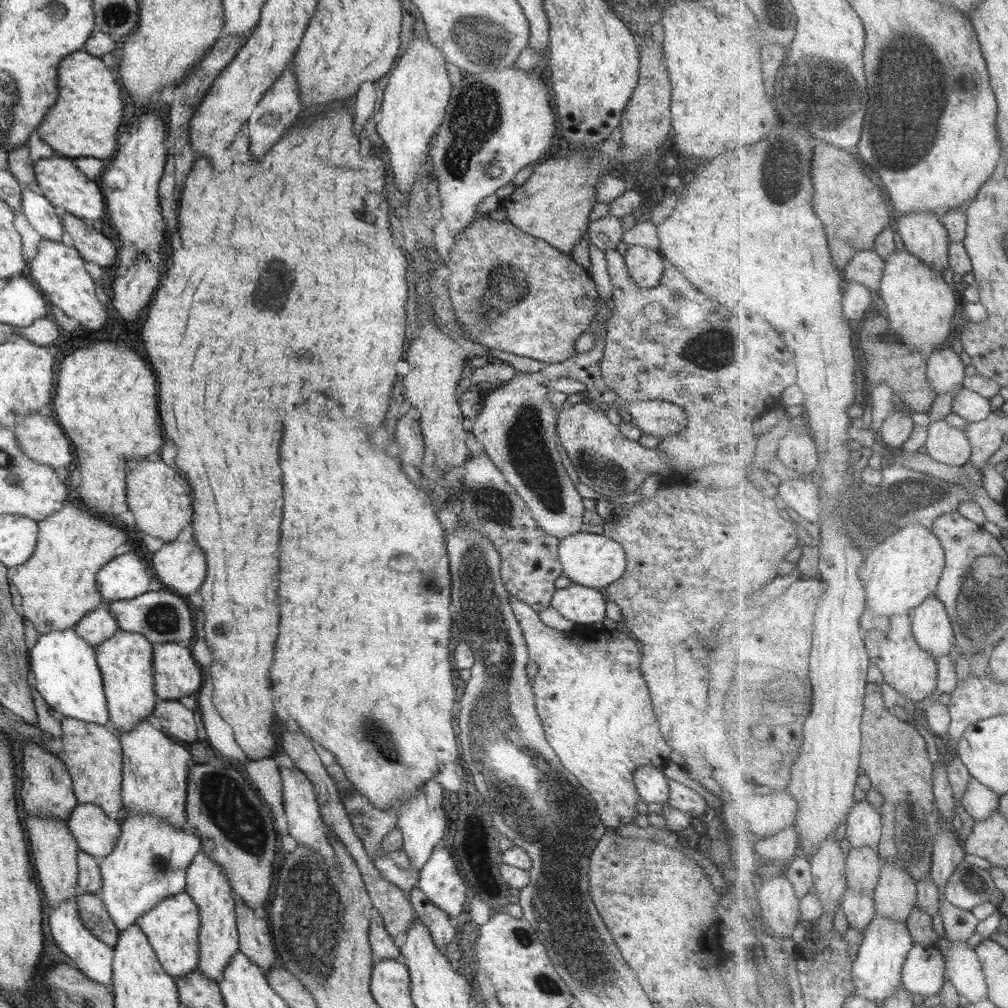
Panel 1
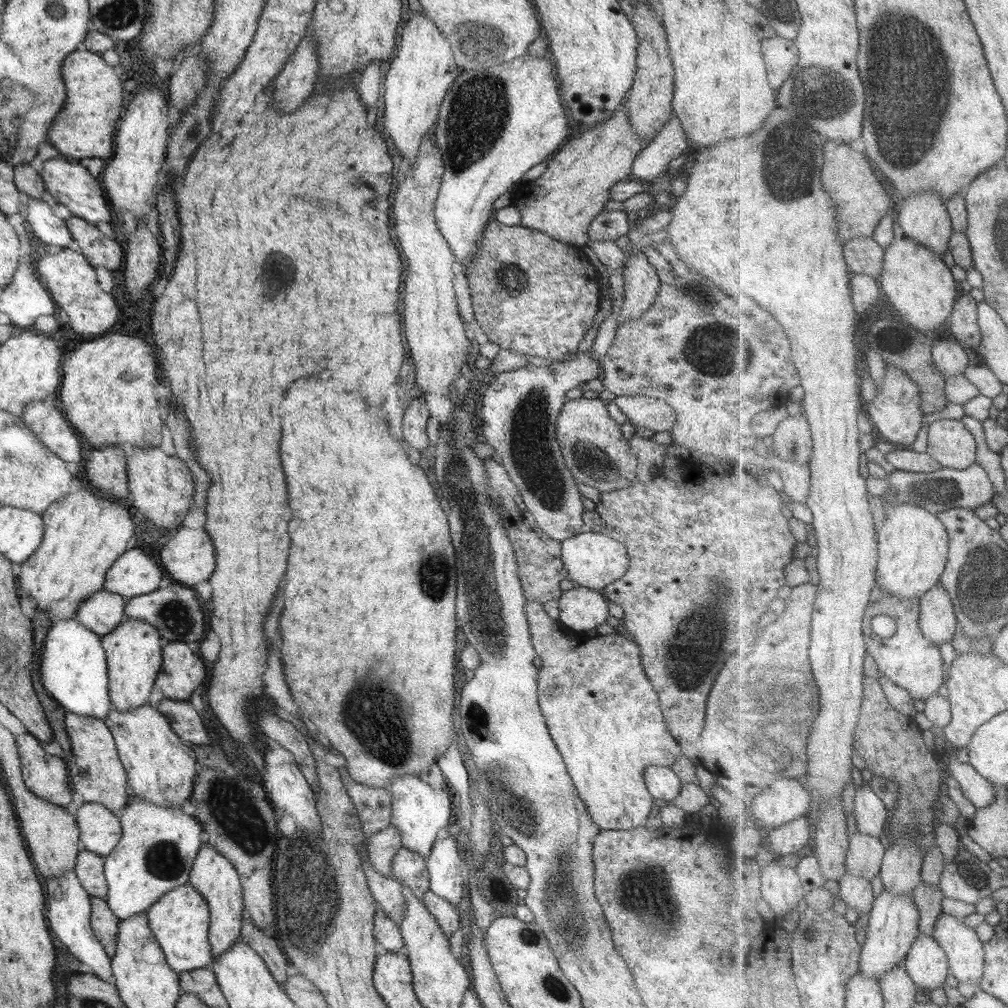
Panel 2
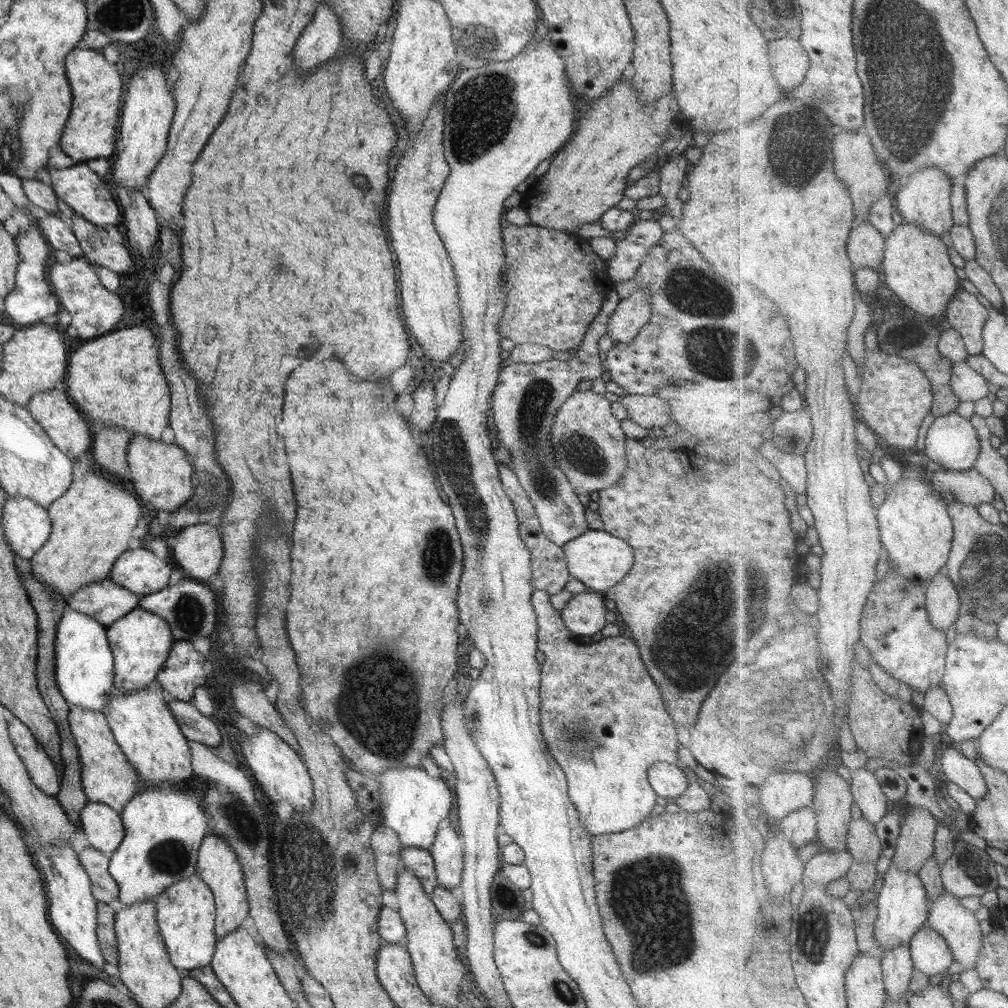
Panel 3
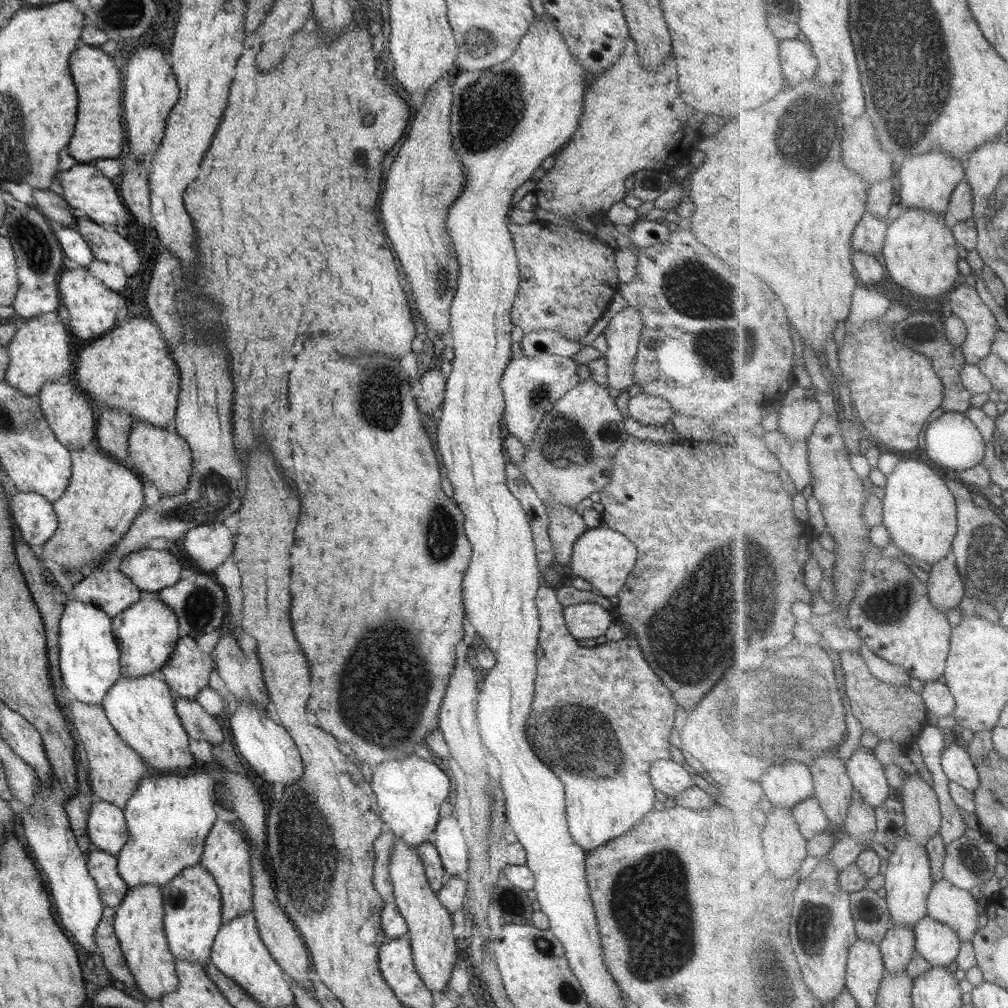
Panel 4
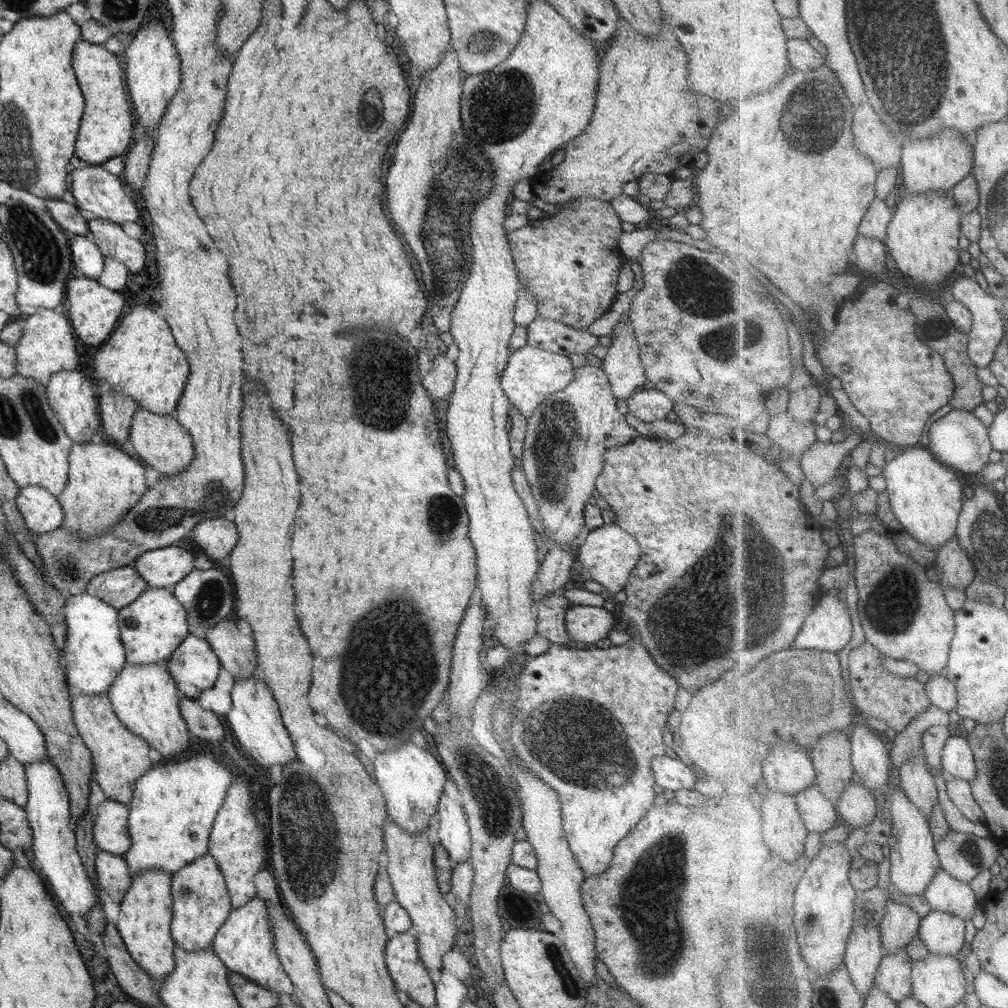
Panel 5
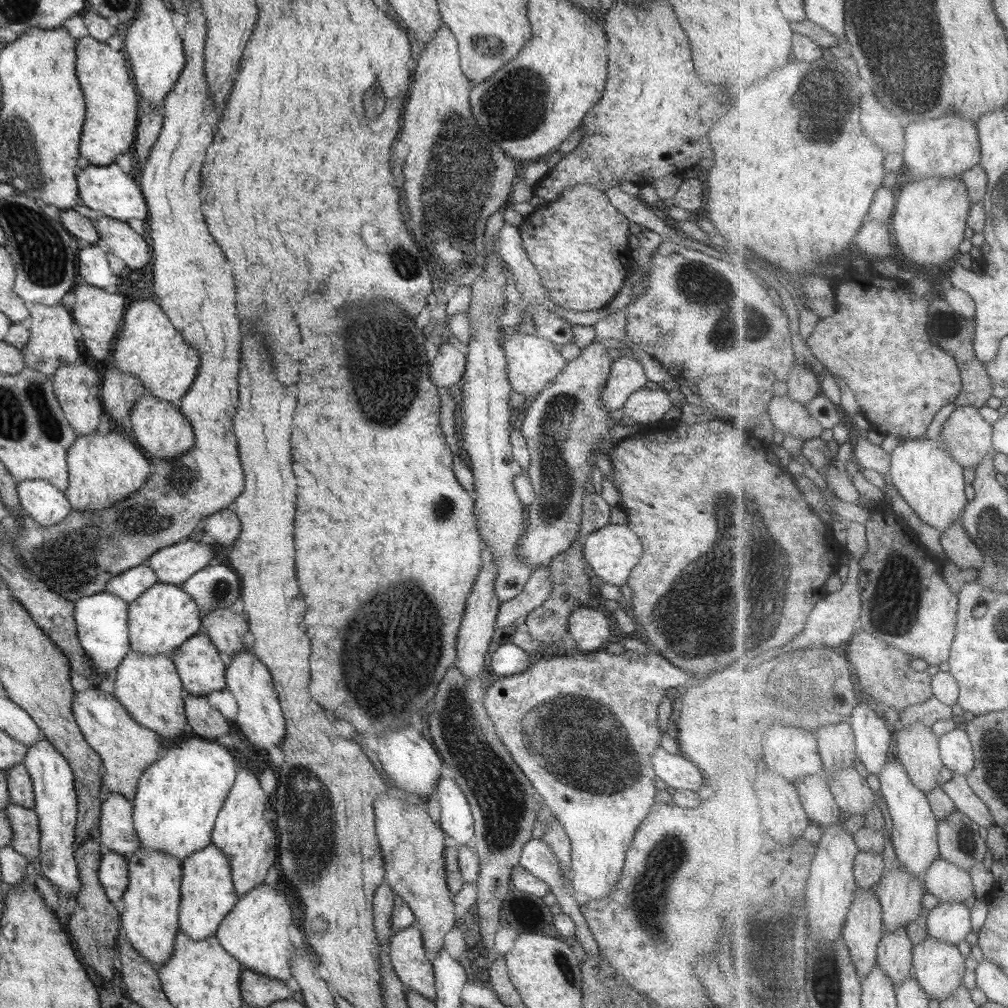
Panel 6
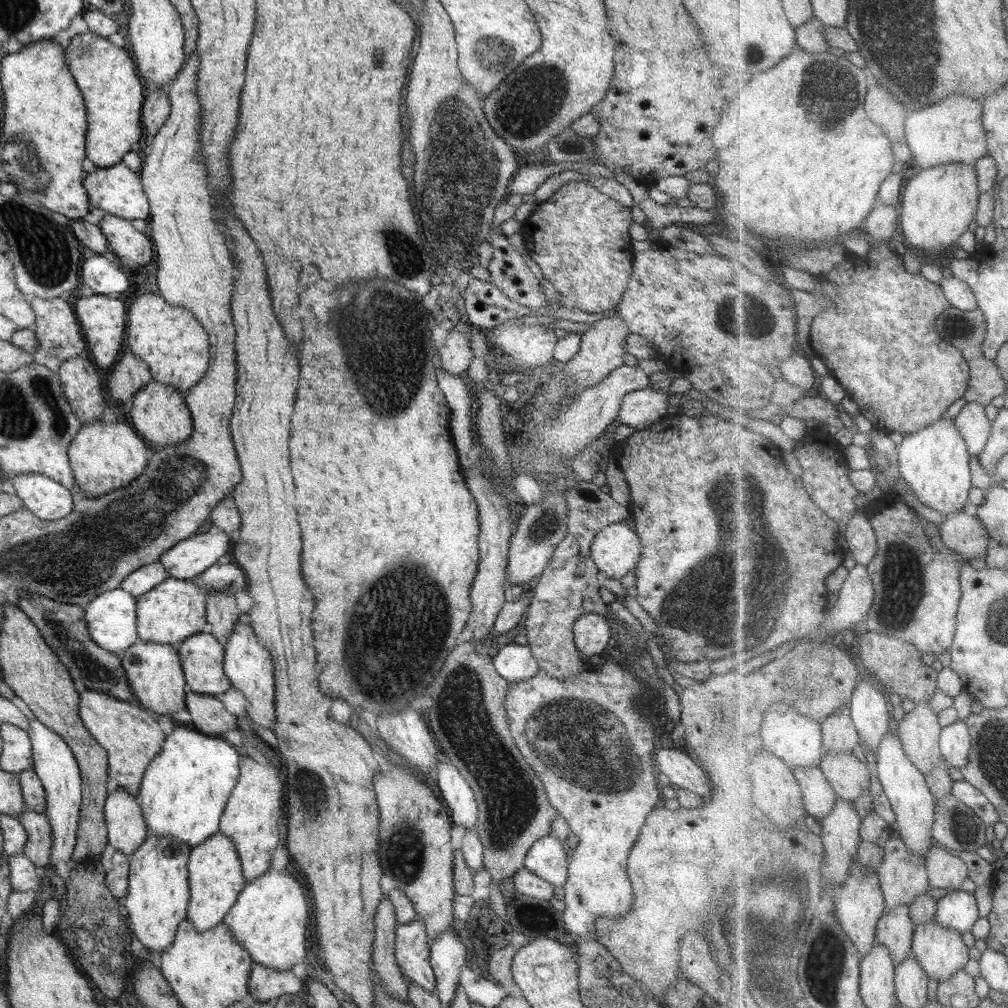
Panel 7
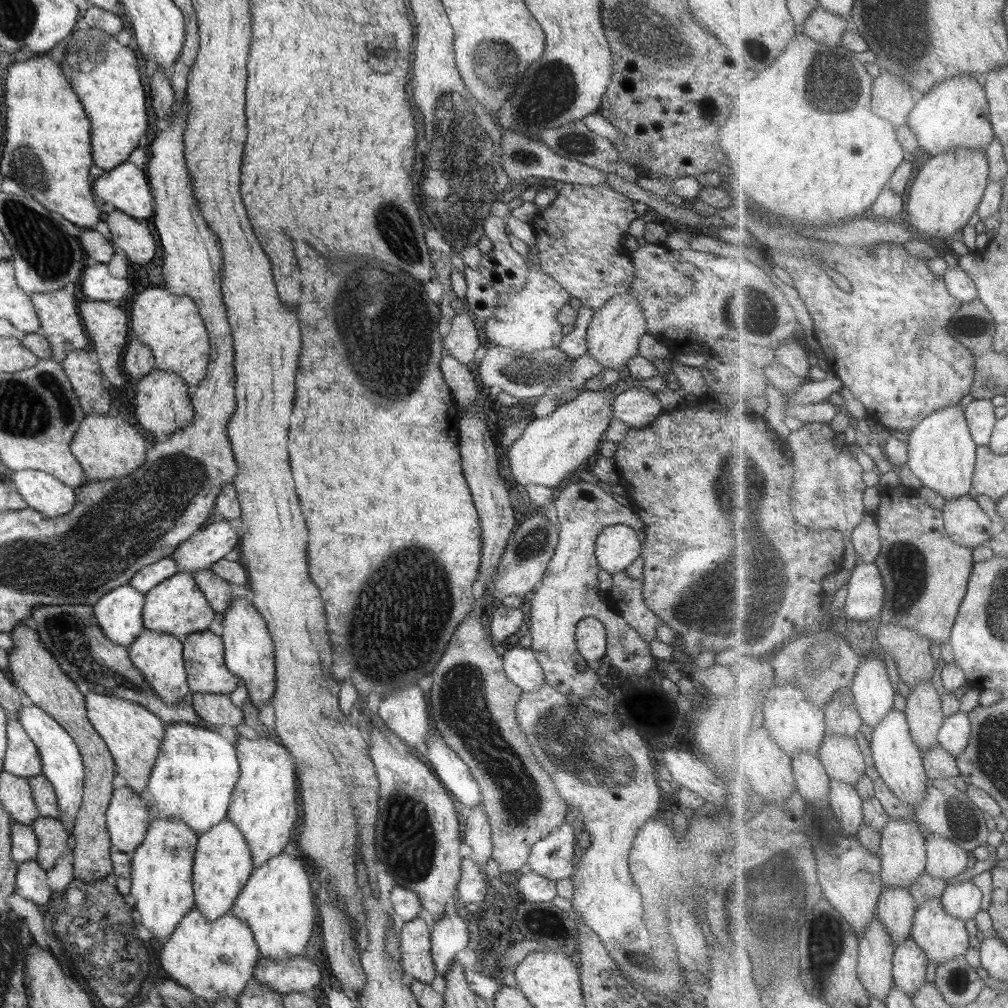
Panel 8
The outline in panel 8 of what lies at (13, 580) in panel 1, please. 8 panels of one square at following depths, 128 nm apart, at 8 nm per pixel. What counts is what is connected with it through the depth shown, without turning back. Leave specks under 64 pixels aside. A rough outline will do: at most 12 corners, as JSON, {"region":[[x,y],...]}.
{"region":[[88,414],[71,442],[86,482],[127,476],[150,443],[120,416]]}

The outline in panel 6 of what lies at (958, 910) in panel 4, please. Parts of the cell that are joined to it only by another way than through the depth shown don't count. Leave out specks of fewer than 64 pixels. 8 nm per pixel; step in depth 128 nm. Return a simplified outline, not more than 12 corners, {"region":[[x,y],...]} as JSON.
{"region":[[942,856],[925,879],[940,902],[977,896],[971,871]]}

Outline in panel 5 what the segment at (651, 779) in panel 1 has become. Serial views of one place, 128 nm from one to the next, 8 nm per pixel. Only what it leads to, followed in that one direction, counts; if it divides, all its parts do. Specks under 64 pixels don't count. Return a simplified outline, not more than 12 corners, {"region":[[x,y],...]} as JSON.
{"region":[[679,758],[652,760],[655,783],[676,792],[706,785]]}

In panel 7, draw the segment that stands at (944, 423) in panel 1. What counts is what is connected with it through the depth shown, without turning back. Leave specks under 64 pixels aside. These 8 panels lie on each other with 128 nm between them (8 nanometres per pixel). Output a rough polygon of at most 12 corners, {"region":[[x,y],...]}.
{"region":[[967,403],[955,423],[971,455],[980,457],[991,441],[994,421],[987,406]]}

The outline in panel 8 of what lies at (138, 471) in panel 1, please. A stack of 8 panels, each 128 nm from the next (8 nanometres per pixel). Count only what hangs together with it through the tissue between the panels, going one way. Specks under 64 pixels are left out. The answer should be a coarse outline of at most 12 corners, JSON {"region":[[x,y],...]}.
{"region":[[153,370],[133,385],[141,428],[174,434],[193,419],[192,390]]}

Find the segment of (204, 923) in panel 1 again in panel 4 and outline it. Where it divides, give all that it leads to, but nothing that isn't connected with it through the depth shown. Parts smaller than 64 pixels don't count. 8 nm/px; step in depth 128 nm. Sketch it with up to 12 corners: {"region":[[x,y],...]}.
{"region":[[216,821],[200,864],[214,877],[222,925],[252,909],[246,834]]}

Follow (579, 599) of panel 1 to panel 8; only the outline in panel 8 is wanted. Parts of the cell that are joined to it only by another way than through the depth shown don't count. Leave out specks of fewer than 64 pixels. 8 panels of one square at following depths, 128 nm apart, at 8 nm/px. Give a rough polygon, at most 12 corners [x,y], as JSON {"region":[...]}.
{"region":[[586,617],[575,626],[578,652],[588,663],[607,650],[600,619]]}

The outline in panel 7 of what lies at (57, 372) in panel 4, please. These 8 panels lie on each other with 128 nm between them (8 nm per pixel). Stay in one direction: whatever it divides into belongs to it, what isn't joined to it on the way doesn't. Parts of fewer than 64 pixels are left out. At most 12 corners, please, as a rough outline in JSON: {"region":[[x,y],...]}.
{"region":[[66,296],[30,301],[33,362],[58,372],[86,342]]}

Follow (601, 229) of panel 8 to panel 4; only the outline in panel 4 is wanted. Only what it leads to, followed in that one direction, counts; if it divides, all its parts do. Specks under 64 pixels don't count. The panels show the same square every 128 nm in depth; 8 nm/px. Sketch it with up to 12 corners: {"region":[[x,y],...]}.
{"region":[[509,221],[512,324],[580,341],[618,292],[592,234]]}

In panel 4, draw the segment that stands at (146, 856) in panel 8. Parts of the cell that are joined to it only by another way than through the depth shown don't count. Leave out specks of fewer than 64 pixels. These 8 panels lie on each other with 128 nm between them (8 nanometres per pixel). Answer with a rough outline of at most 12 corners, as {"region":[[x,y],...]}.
{"region":[[156,885],[130,888],[113,929],[138,990],[178,990]]}

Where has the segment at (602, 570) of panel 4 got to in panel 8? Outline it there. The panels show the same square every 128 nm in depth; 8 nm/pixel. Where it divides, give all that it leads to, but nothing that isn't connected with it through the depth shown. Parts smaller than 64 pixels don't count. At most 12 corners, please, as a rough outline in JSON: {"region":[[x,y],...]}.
{"region":[[607,526],[596,537],[597,563],[625,570],[641,543],[631,526]]}

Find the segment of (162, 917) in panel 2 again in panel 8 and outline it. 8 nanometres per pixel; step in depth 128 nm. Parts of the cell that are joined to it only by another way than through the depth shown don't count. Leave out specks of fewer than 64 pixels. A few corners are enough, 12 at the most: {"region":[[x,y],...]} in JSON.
{"region":[[224,818],[193,856],[195,906],[230,912],[254,869],[244,835]]}

